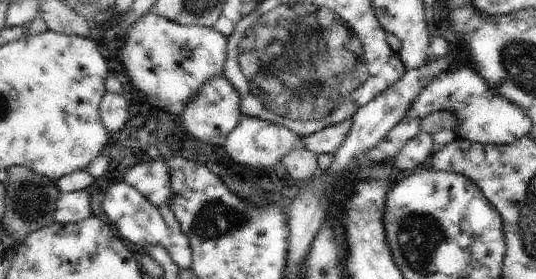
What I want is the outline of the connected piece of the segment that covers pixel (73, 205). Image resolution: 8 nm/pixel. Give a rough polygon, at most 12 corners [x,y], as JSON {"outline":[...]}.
{"outline":[[86,189],[60,195],[54,223],[80,223],[92,215]]}

